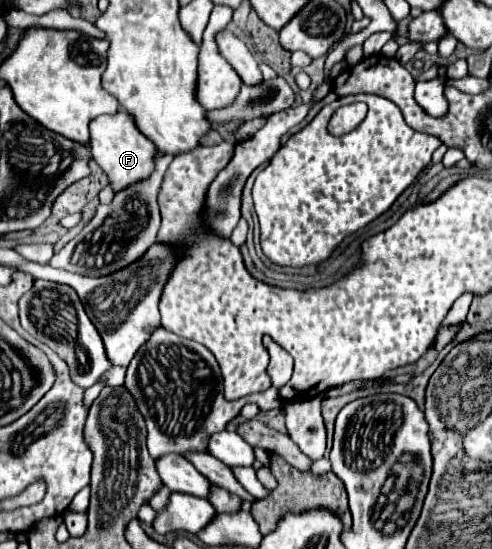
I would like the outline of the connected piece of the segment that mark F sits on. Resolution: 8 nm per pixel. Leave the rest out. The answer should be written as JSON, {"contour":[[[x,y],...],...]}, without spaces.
{"contour":[[[119,110],[115,116],[101,116],[91,122],[91,156],[93,160],[103,168],[103,172],[109,176],[109,186],[113,192],[121,192],[129,188],[131,184],[143,182],[153,174],[157,148],[149,138],[145,138],[137,126],[133,126],[133,120],[129,120],[129,114],[123,114]]]}

